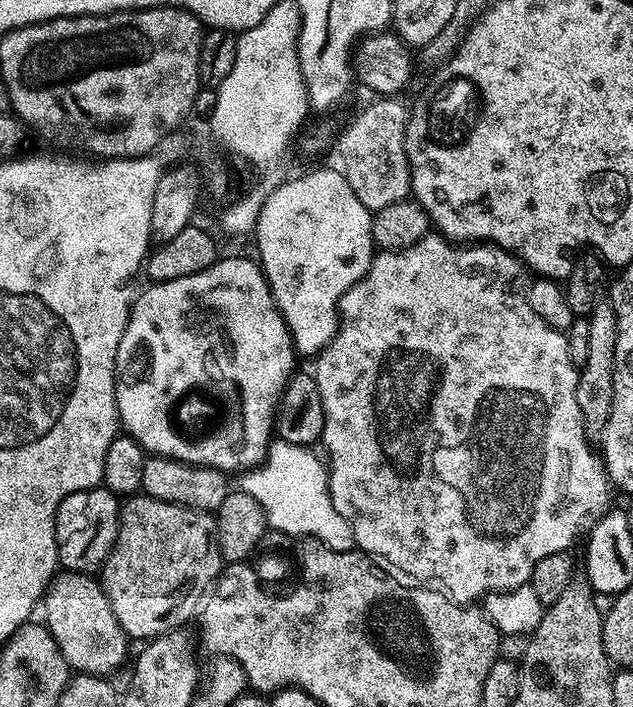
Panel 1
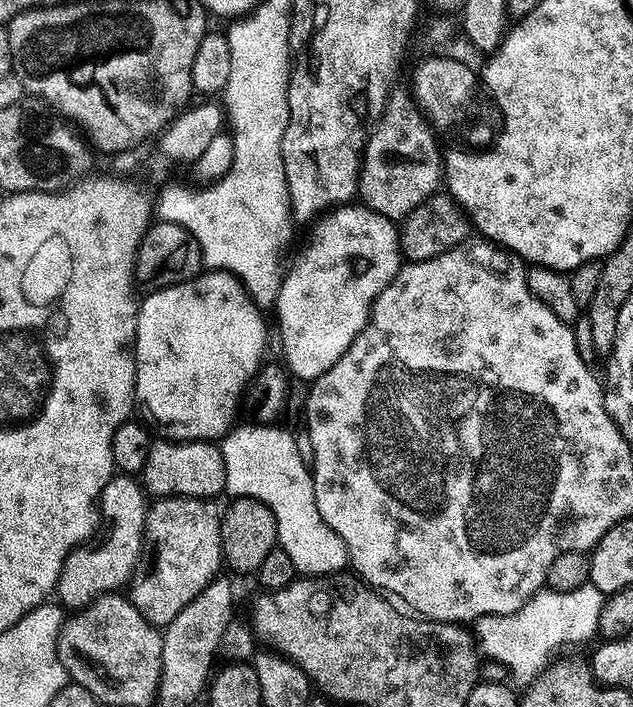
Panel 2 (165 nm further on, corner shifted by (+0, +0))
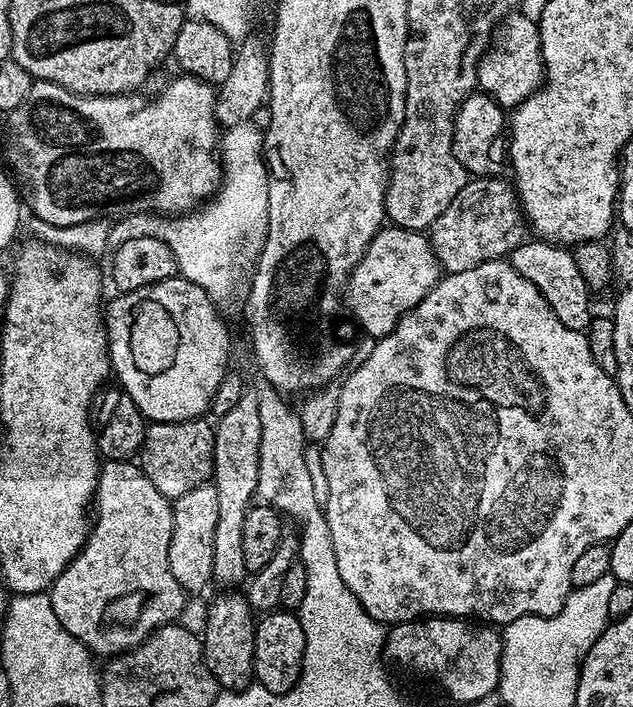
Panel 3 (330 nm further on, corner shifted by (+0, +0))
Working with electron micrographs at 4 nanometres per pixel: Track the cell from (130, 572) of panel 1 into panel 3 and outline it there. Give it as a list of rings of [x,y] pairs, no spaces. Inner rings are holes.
[[[209,482],[182,494],[172,505],[172,537],[170,538],[170,574],[183,586],[185,593],[200,592],[213,583],[214,530],[218,527],[218,490]]]

